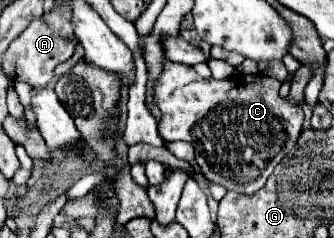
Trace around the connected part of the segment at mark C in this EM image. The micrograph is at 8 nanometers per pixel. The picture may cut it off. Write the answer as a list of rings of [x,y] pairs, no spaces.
[[[165,61],[165,69],[155,83],[155,99],[163,113],[159,133],[167,141],[191,143],[195,149],[195,161],[209,181],[237,193],[253,195],[267,183],[273,169],[295,147],[303,129],[301,107],[293,107],[289,99],[281,99],[279,87],[281,83],[277,79],[263,75],[235,75],[225,81],[217,81],[213,77],[203,79],[189,65]]]

